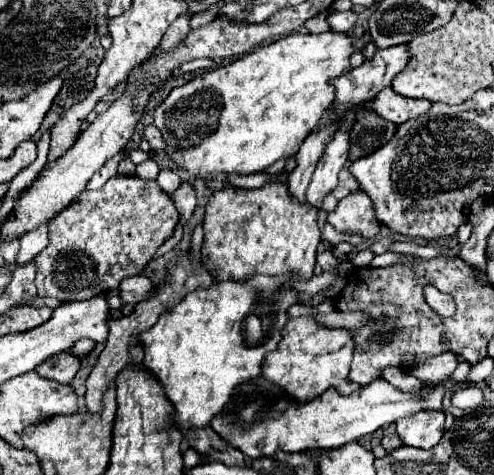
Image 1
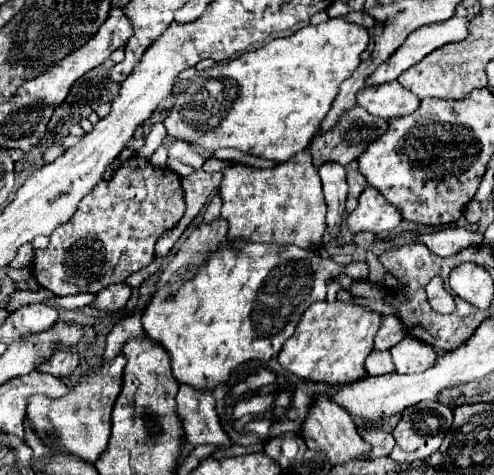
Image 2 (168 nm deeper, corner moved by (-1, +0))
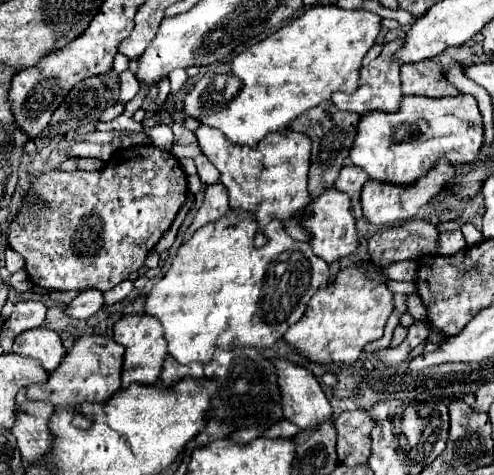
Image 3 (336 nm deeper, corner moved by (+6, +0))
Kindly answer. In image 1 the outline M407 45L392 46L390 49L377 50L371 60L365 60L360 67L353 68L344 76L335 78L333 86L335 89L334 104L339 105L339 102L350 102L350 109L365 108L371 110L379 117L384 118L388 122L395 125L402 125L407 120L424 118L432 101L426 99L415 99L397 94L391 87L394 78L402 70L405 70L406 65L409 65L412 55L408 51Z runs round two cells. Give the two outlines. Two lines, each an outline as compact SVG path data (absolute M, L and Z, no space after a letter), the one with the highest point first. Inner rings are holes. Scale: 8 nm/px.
M407 45L377 50L371 60L335 78L334 104L350 102L350 106L354 106L350 109L360 108L363 102L369 102L381 90L391 87L397 74L410 63L412 55L408 50Z
M386 87L369 102L363 102L360 108L371 110L395 125L402 125L407 120L418 121L418 116L420 119L424 118L430 106L432 106L430 100L402 96L392 87Z

